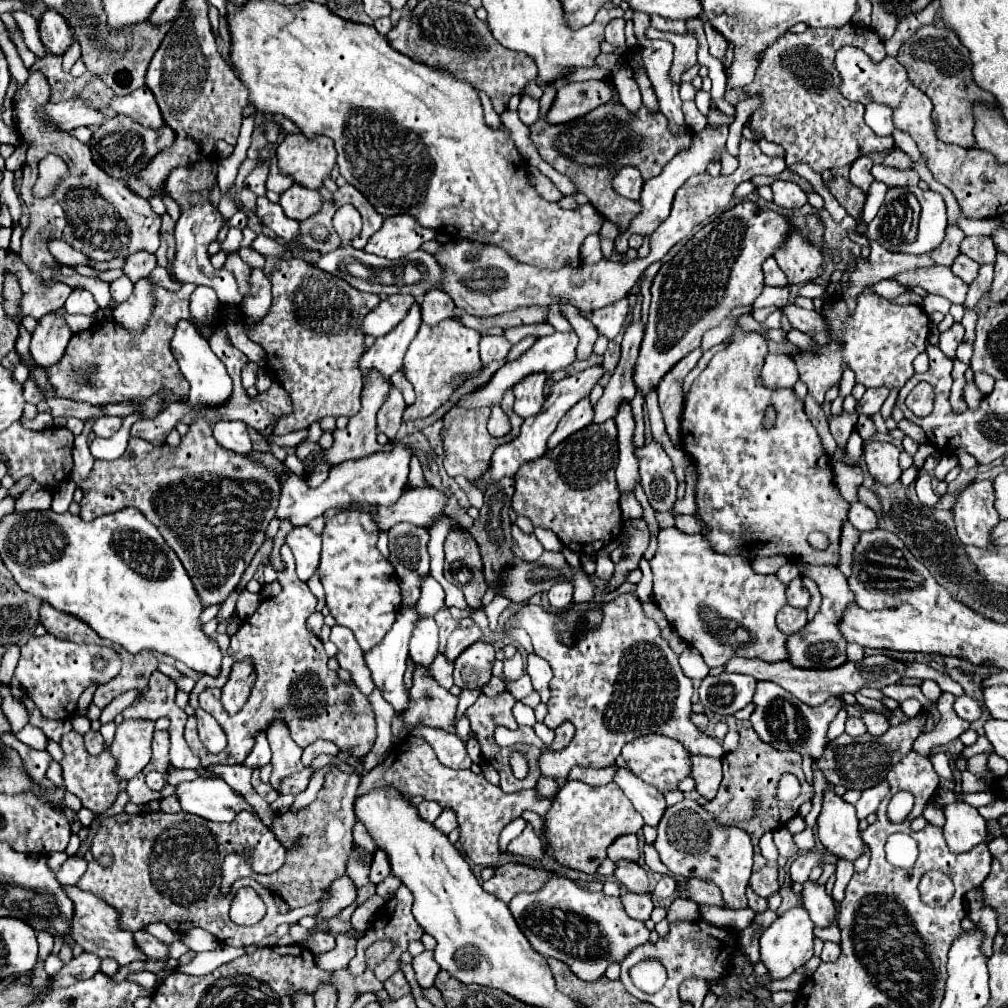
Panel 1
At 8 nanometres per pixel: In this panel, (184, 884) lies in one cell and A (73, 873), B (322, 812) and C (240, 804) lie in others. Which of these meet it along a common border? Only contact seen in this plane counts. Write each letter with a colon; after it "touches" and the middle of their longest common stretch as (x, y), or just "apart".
A: touches (82, 874)
B: touches (238, 879)
C: touches (212, 820)

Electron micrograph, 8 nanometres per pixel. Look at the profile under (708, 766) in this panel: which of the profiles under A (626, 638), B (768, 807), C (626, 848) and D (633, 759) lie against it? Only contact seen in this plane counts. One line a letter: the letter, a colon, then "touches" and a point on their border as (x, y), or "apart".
A: touches (705, 755)
B: touches (721, 780)
C: apart
D: touches (691, 764)

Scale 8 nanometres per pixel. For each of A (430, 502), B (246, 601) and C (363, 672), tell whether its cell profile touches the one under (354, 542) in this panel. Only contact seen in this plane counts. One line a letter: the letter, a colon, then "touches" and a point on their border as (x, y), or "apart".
A: touches (375, 524)
B: apart
C: touches (353, 636)

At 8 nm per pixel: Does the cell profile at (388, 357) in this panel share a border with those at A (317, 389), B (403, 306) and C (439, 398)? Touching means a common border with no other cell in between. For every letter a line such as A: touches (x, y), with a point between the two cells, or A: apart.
A: touches (358, 364)
B: touches (400, 322)
C: touches (409, 345)

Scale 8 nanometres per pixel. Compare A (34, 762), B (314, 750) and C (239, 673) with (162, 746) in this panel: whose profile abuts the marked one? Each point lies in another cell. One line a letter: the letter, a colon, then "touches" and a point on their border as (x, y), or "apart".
A: apart
B: apart
C: apart

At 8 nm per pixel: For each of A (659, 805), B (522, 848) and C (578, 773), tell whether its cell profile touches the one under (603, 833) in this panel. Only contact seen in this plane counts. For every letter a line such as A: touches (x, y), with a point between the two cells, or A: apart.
A: touches (629, 800)
B: touches (541, 845)
C: touches (589, 784)

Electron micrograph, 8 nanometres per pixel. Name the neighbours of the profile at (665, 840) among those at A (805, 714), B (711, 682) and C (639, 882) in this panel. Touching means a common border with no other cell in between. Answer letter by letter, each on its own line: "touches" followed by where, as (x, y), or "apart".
A: apart
B: apart
C: apart

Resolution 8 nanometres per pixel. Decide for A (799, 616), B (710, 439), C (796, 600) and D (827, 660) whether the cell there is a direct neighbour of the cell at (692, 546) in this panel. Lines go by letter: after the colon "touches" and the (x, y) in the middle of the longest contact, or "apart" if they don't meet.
A: touches (776, 620)
B: touches (720, 552)
C: touches (786, 594)
D: touches (786, 648)

